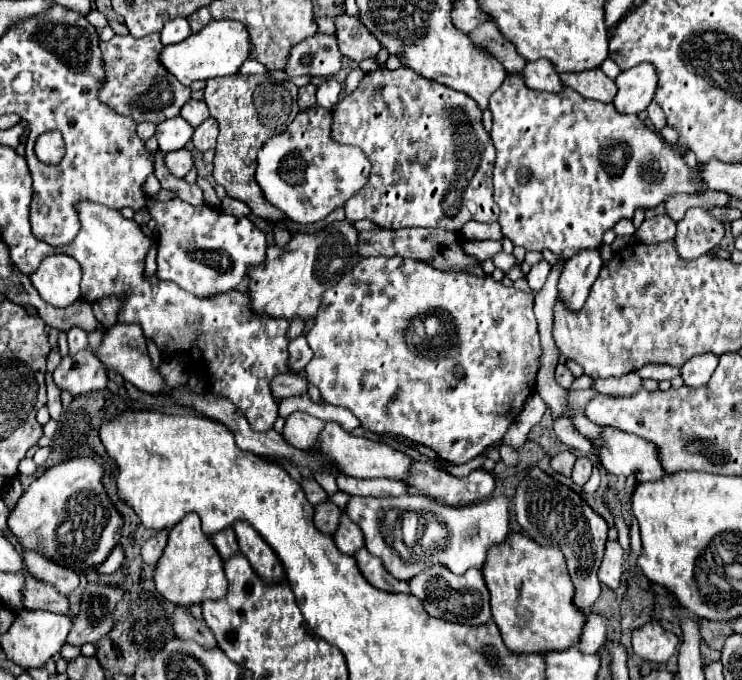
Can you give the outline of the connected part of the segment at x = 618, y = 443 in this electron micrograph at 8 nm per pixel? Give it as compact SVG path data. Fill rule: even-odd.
M602 430L602 466L616 476L634 476L638 482L656 482L664 478L664 468L660 464L660 454L648 444L648 440L624 438L632 436L622 430Z

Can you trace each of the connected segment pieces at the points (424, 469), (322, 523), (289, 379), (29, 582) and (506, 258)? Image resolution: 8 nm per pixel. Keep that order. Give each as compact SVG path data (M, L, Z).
M416 460L414 464L408 486L414 486L422 494L440 500L442 504L474 504L482 498L490 498L494 492L494 478L486 470L474 470L464 478L456 478L450 472L438 470L424 460Z
M324 502L316 506L316 514L314 514L314 524L320 532L326 534L334 534L336 528L340 526L340 516L344 516L344 510L340 510L336 504L332 502Z
M280 374L272 380L272 392L276 398L288 398L308 392L308 380L304 376L292 376L292 374Z
M26 576L24 586L24 606L28 610L48 610L56 614L70 616L70 602L66 596L60 596L50 584L40 584L40 580Z
M506 252L496 254L492 260L494 260L494 266L496 266L496 268L500 268L504 274L506 274L508 270L512 270L512 268L516 268L516 266L518 266L518 264L514 262L514 256L512 256L512 254L506 254Z

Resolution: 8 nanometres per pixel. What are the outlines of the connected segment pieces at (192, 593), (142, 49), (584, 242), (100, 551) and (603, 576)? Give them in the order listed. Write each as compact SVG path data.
M196 514L184 516L184 520L180 520L180 524L170 530L164 554L156 564L154 584L158 592L176 606L192 606L202 604L204 600L222 600L226 596L224 562L212 540L204 536L200 518Z
M148 34L144 38L134 36L114 36L110 42L100 42L104 82L98 88L100 102L110 104L112 110L130 116L134 122L160 124L180 112L180 108L190 100L190 88L182 86L170 72L164 72L156 52L160 52L160 34Z
M508 74L504 84L490 96L490 110L492 110L492 118L494 118L494 126L490 130L490 136L494 140L496 146L496 162L494 162L494 200L500 206L500 216L498 222L502 226L502 234L508 236L514 246L524 246L526 250L534 250L534 252L542 252L544 248L552 250L554 254L562 254L564 258L574 256L576 252L584 250L584 248L598 248L602 244L602 236L608 228L612 228L618 220L622 218L632 218L636 208L654 208L658 204L662 204L668 196L672 194L696 194L696 186L690 180L690 170L686 166L686 162L682 160L682 156L668 146L656 132L652 132L648 126L644 126L642 120L638 120L638 116L634 114L620 114L614 104L602 104L596 100L586 100L580 94L576 94L572 88L564 88L560 94L552 94L552 92L540 92L540 90L532 90L524 84L524 76L518 74Z
M70 458L48 468L22 494L8 518L8 528L24 548L34 548L40 538L46 548L44 554L72 570L102 564L118 544L124 526L124 518L110 502L102 478L104 468L92 458Z
M606 542L606 554L598 578L608 588L616 590L620 586L620 574L622 574L622 548L618 542Z

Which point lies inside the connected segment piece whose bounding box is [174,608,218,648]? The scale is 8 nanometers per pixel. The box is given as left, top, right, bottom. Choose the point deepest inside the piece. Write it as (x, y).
(186, 627)

